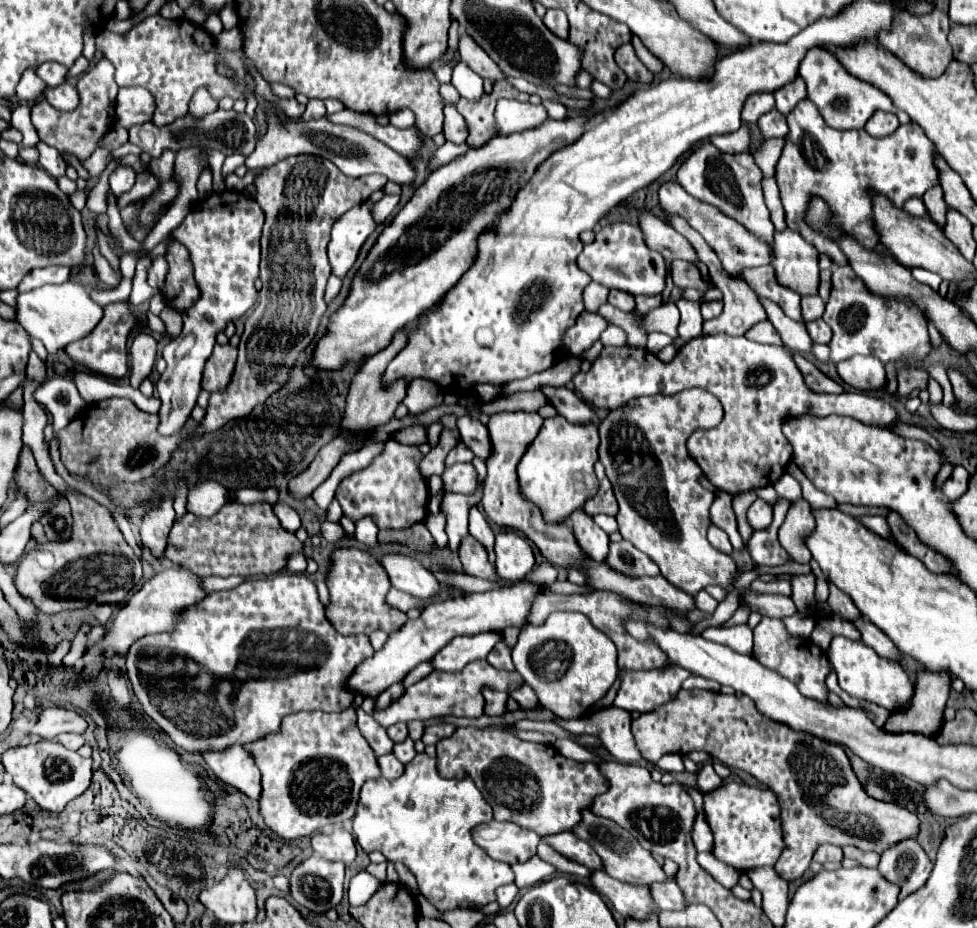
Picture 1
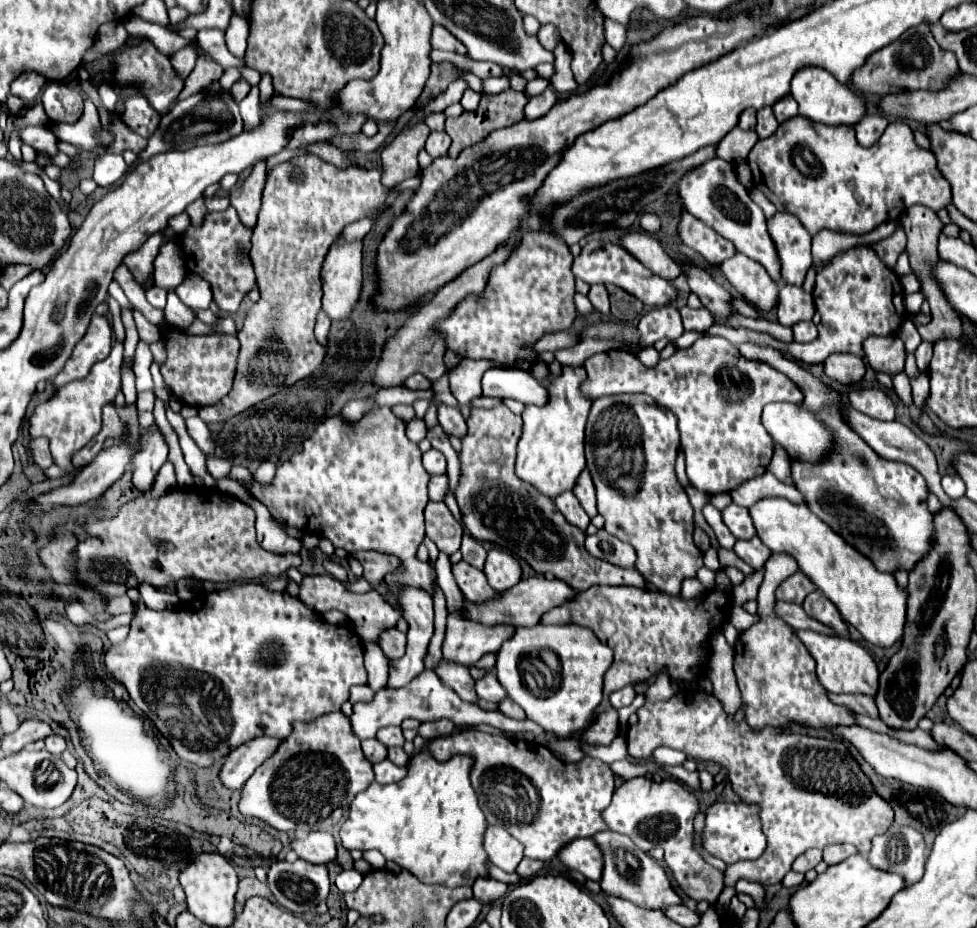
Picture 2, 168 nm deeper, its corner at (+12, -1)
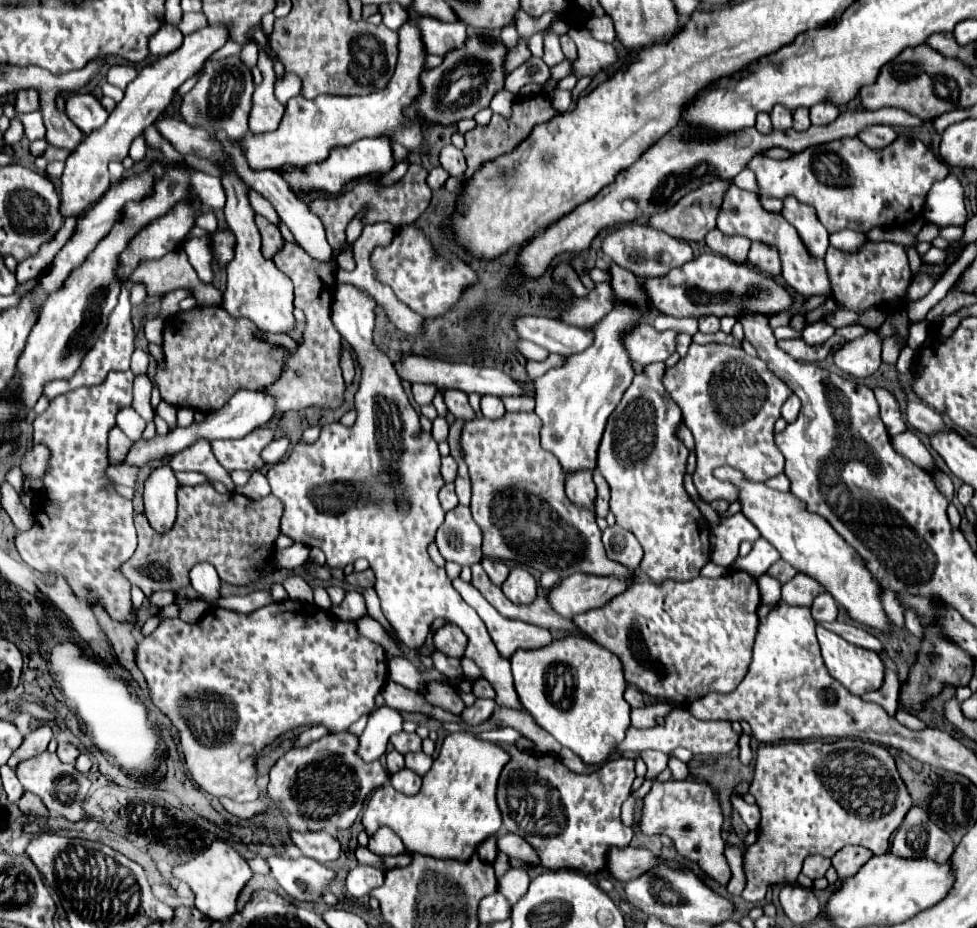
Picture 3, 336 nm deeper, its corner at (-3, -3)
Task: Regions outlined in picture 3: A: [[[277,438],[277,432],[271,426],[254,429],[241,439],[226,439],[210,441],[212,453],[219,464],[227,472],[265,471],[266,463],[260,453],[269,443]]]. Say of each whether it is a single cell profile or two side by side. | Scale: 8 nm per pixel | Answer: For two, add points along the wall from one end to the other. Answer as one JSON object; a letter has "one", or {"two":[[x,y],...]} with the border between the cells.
{"A":"one"}

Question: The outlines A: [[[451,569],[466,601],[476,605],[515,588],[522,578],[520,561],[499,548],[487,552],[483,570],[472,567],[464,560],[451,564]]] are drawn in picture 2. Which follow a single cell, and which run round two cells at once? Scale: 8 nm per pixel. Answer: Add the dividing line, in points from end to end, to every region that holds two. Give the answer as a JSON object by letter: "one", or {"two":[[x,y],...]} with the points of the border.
{"A":{"two":[[483,570],[482,572],[486,577],[487,584],[496,594]]}}

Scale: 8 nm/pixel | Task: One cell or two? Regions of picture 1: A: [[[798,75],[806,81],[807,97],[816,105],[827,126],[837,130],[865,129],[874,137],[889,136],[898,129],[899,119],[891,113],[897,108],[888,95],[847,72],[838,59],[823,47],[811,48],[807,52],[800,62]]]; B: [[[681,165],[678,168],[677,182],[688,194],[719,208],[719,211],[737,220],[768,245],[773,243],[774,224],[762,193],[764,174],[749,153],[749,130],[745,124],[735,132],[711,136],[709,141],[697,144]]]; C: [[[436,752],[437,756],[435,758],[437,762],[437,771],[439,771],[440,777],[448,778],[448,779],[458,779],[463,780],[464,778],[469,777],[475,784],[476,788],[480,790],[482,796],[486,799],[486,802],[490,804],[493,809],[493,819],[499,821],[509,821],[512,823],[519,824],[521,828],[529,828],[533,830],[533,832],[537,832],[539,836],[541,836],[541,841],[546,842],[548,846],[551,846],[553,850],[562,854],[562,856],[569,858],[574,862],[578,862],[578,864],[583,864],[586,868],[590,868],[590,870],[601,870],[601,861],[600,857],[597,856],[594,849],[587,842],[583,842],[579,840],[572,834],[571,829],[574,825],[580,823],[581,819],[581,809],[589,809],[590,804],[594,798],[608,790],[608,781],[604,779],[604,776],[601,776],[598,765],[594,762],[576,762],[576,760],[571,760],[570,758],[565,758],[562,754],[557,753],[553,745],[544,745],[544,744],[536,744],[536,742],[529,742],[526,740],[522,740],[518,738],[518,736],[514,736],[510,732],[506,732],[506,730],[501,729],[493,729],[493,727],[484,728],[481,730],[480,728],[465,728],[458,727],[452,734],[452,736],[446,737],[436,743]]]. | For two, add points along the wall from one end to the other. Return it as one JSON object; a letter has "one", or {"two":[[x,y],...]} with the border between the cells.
{"A":{"two":[[890,113],[878,110],[863,125],[864,128]]},"B":{"two":[[708,141],[722,151],[729,153],[748,151]]},"C":{"two":[[570,831],[563,830],[541,837]]}}

